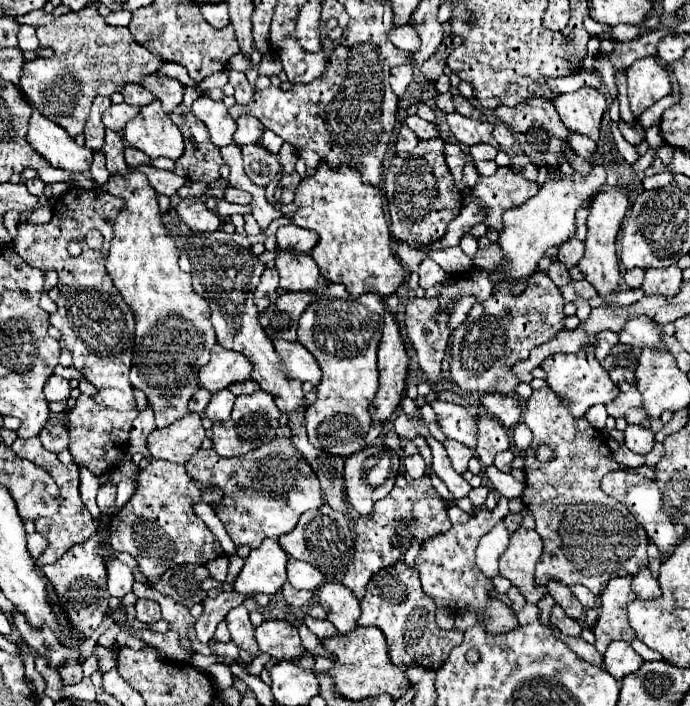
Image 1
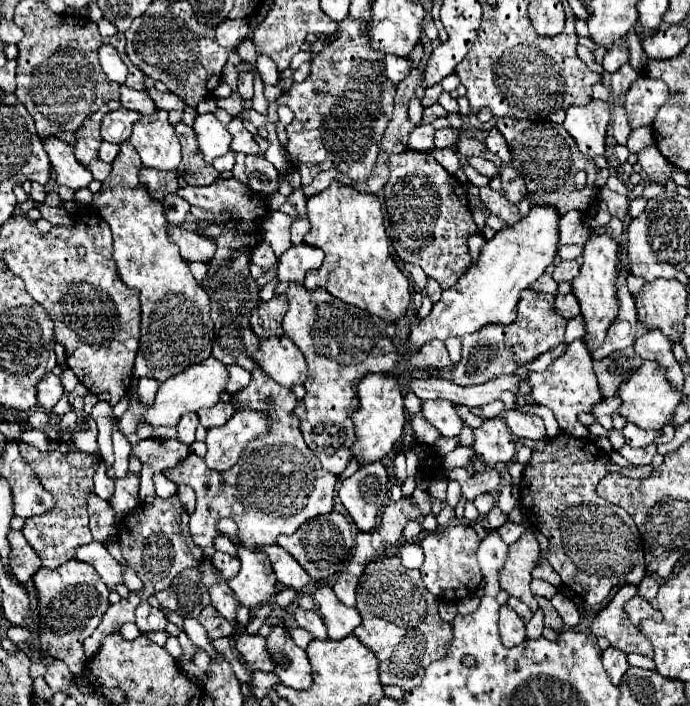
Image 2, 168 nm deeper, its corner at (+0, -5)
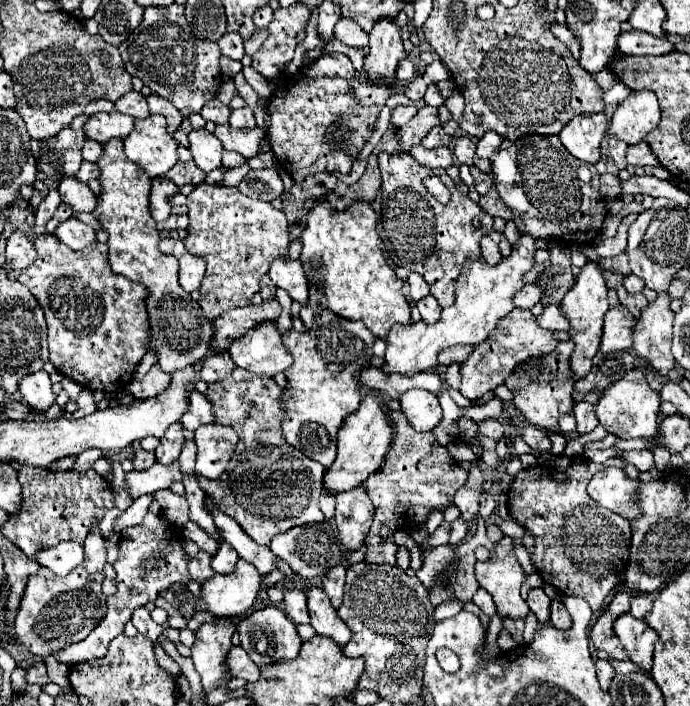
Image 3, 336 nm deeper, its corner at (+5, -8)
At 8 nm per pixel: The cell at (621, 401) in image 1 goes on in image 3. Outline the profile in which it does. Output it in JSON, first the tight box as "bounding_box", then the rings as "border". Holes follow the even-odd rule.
{"bounding_box":[574,402,598,434],"border":[[[578,402],[574,406],[574,416],[578,420],[578,434],[586,434],[598,426],[594,410],[596,410],[596,406],[592,406],[588,402]]]}

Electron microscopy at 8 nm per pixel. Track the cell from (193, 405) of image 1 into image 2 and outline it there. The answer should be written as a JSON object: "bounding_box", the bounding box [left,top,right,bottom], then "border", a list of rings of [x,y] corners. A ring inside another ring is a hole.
{"bounding_box":[177,413,199,445],"border":[[[187,413],[185,417],[181,417],[181,421],[177,425],[177,439],[185,445],[191,445],[195,441],[197,425],[199,425],[199,417],[195,413]]]}

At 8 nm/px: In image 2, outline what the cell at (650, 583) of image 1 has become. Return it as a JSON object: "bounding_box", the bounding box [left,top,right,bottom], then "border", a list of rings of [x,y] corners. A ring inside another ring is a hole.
{"bounding_box":[625,597,661,627],"border":[[[633,597],[631,601],[625,603],[625,613],[629,617],[629,621],[639,627],[643,619],[655,619],[655,621],[661,621],[661,613],[657,613],[657,609],[651,607],[651,603],[647,601],[641,601],[641,597]]]}

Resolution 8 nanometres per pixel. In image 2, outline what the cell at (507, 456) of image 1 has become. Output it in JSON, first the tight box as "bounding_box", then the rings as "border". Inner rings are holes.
{"bounding_box":[447,469,503,501],"border":[[[453,469],[447,473],[449,479],[455,479],[461,485],[461,495],[467,501],[473,501],[479,493],[491,493],[497,491],[497,487],[503,483],[499,472],[495,469],[469,473],[467,469]]]}

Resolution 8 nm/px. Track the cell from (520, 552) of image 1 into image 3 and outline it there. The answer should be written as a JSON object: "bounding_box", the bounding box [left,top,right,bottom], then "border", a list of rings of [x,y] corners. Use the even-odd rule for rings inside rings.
{"bounding_box":[476,536,530,618],"border":[[[504,536],[496,544],[496,558],[476,562],[476,580],[480,588],[490,592],[500,616],[526,618],[530,614],[528,604],[520,596],[524,570],[514,554],[512,538]]]}

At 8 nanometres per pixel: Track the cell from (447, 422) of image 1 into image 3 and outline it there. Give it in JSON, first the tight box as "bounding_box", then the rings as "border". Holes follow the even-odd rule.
{"bounding_box":[400,390,442,432],"border":[[[408,390],[400,396],[402,412],[418,432],[430,432],[442,418],[442,408],[436,394],[428,390]]]}

